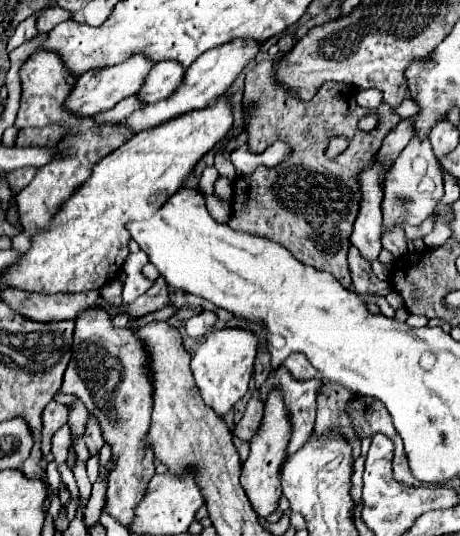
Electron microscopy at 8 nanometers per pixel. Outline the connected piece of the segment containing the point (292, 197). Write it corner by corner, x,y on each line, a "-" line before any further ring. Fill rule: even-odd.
260,61
246,73
244,101
246,105
252,101
256,103
250,111
248,145
252,153
262,153
268,143
284,141
294,151
286,163
286,171
274,171
260,165
254,173
234,179
232,219
228,225
284,245
300,263
332,273
348,289
352,287
352,279
348,275
346,257
352,225
360,211
358,175
366,165
374,163
384,135
400,121
400,117
390,105
382,103
382,109
378,109
380,123
376,131
364,133
358,129
358,119
366,113
356,103
354,113
350,111
348,85
324,83
312,101
292,101
288,93
280,93
280,89
272,85
272,65
274,61
-
334,133
346,135
350,145
336,161
328,161
324,149

